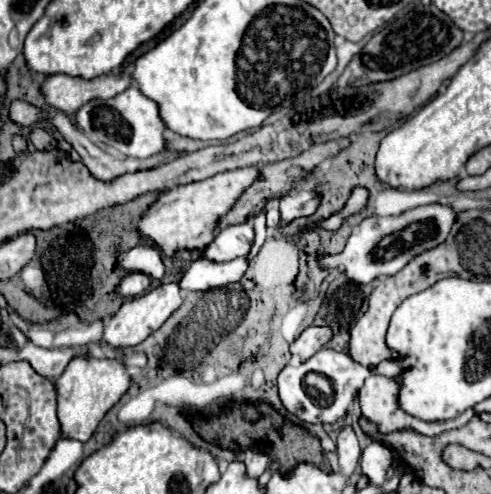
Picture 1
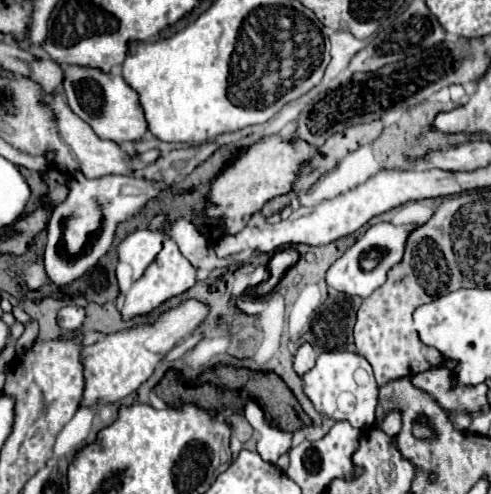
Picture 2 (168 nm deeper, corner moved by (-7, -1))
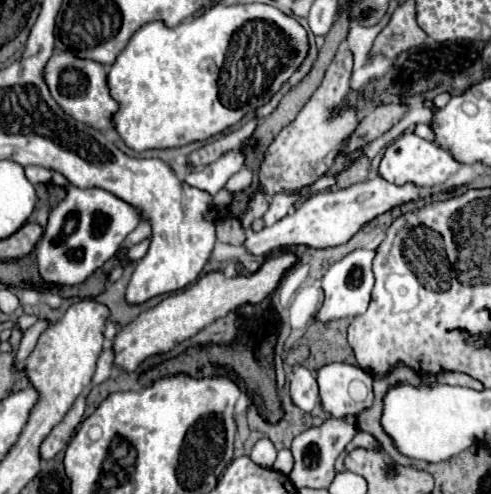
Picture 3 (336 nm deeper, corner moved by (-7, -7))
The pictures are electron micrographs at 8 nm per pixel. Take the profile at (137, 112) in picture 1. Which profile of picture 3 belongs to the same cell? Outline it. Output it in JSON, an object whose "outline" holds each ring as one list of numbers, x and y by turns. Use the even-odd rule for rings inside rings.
{"outline":[[55,50,51,60,47,62,47,68,43,70,43,80,49,86,53,100,63,108,63,112,97,130,113,128,111,116,117,112,117,102,109,96,105,66,101,66,95,60,77,58,73,52]]}

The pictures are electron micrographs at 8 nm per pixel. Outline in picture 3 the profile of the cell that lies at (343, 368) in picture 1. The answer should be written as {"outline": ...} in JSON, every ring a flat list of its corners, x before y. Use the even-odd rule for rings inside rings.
{"outline":[[327,364,317,372,317,382,323,408,335,418,357,416,373,404,373,378,359,366]]}

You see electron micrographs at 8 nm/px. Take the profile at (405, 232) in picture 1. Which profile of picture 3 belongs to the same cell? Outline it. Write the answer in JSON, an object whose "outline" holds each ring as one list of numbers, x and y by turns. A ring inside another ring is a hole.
{"outline":[[355,250,335,262,325,278,323,278,323,290,325,290,325,302,321,310,317,312,319,322,331,322,339,318,353,318,359,316,367,310,369,298,371,298,371,288,373,288,373,272,371,272,371,262,375,258,375,250]]}

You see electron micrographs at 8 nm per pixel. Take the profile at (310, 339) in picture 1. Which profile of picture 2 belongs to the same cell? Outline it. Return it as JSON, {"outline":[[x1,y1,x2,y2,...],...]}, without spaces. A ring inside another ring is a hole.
{"outline":[[305,342,305,344,299,346,299,350,297,350,297,354,295,354,293,368,295,368,295,372,297,372,299,376,303,376,307,370,313,368,315,360,317,360,317,354,315,354,313,346,311,346,309,342]]}

